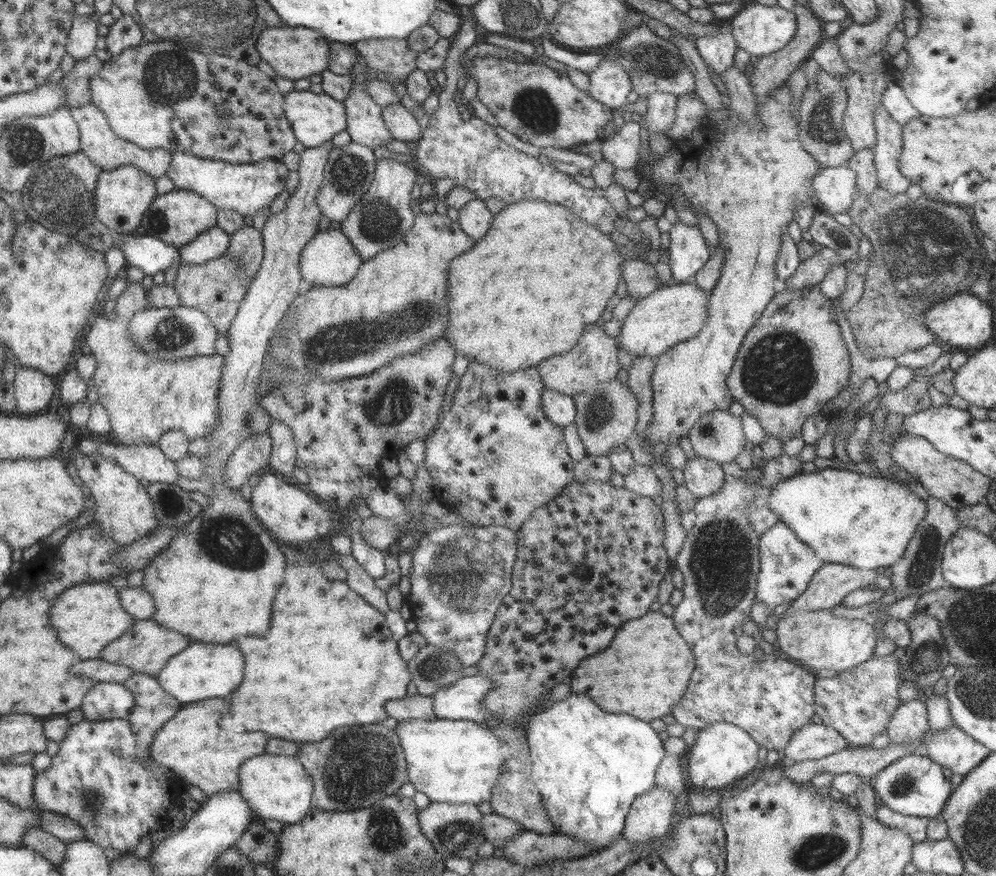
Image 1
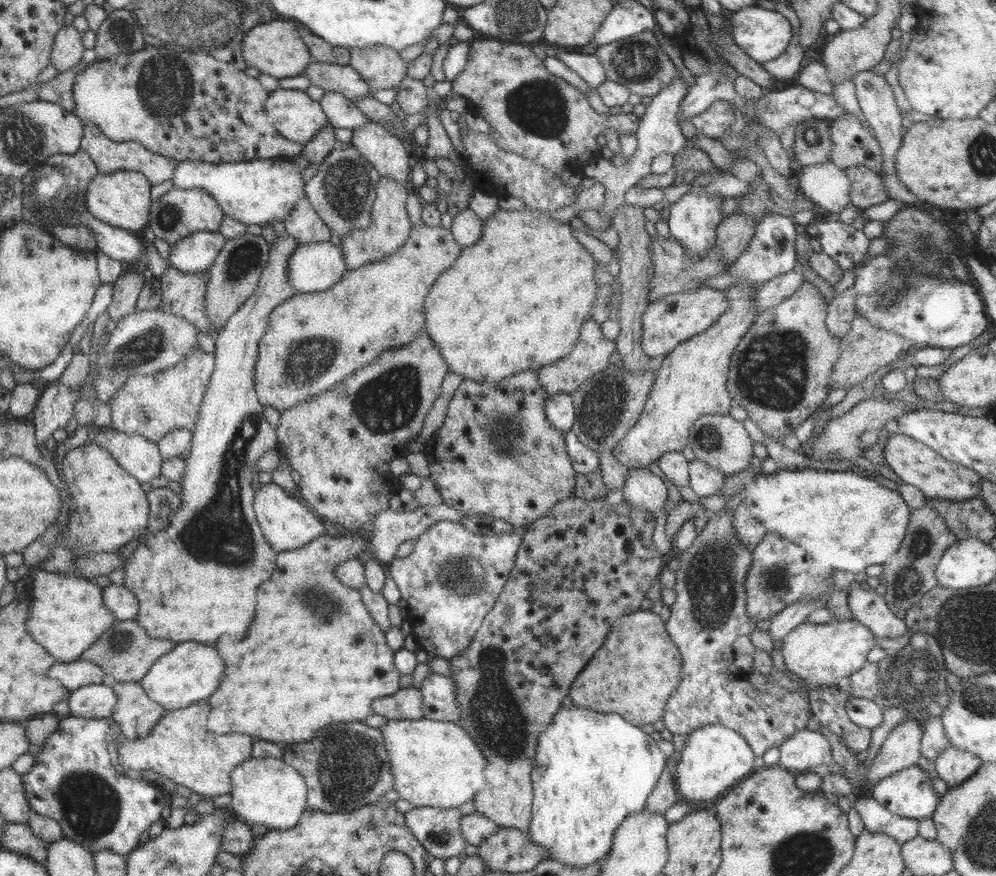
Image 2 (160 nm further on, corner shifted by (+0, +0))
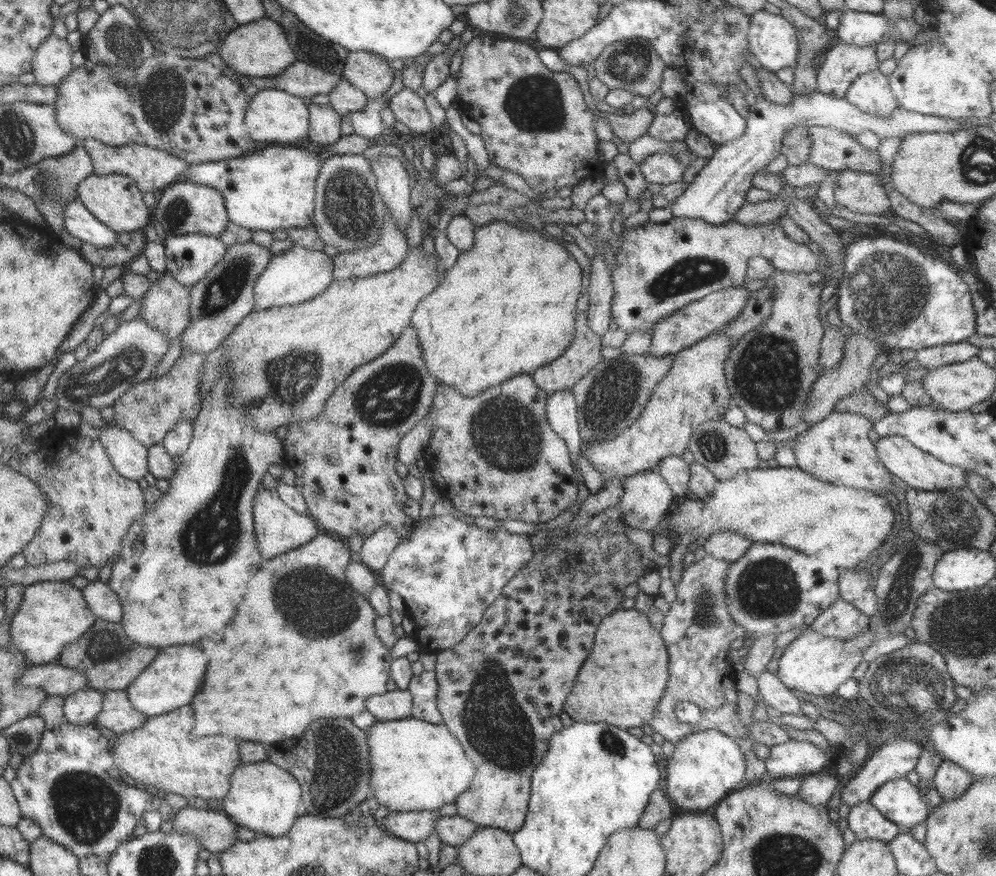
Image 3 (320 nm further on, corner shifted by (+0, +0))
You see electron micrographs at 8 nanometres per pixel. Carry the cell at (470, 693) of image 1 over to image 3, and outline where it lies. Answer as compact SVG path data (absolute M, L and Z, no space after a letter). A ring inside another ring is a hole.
M434 671L414 675L407 690L412 694L410 717L432 724L443 723L443 715L438 705L439 682L436 681Z

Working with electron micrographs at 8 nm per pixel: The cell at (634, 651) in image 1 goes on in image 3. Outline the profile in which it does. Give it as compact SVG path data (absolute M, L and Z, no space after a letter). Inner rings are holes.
M634 608L618 609L604 618L597 628L594 648L564 701L564 712L576 722L608 722L624 729L650 722L668 684L668 650L660 634L650 619Z

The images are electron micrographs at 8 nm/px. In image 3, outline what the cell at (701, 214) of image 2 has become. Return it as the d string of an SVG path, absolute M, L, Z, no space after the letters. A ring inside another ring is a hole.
M818 90L812 94L795 94L790 104L784 105L774 104L766 98L762 98L757 100L754 105L749 106L749 112L746 118L747 127L744 135L740 136L740 139L717 146L716 153L712 155L710 160L707 160L704 168L695 176L693 182L688 184L686 191L671 202L672 217L704 220L704 222L708 222L712 226L722 226L722 224L730 223L734 217L734 213L746 203L746 193L751 188L754 175L760 172L760 170L766 169L770 162L781 154L784 132L794 127L822 126L824 128L835 128L855 137L862 134L865 130L870 130L870 132L878 135L881 140L890 138L903 139L908 135L918 134L919 132L952 132L961 128L976 127L970 121L964 121L963 119L918 114L917 112L907 111L900 106L894 109L889 117L874 116L862 112L857 106L850 104L845 98L836 98L828 94L822 94Z

